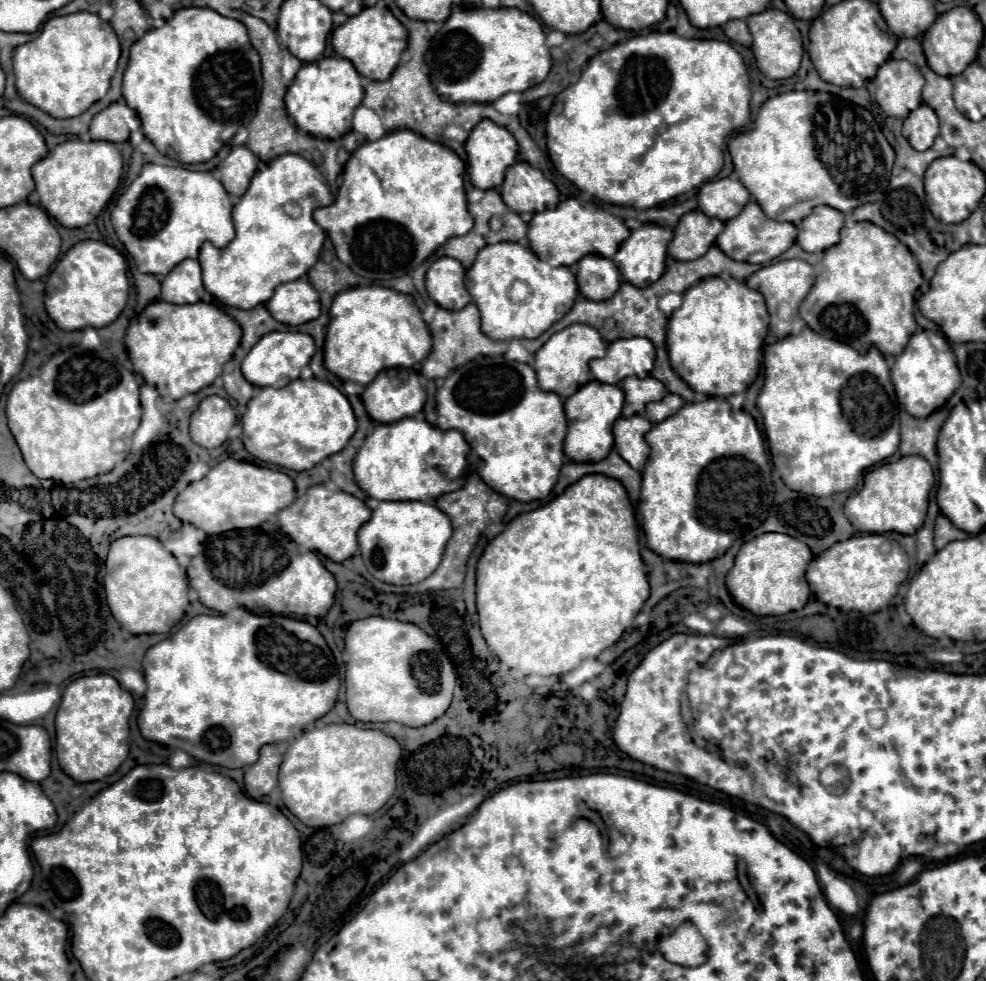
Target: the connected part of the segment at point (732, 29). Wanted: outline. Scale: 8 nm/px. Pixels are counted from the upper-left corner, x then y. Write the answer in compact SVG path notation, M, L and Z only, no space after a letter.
M741 19L739 21L729 21L729 23L723 25L723 31L731 41L735 41L739 45L745 45L745 47L751 45L751 33L747 29L747 21L741 21Z

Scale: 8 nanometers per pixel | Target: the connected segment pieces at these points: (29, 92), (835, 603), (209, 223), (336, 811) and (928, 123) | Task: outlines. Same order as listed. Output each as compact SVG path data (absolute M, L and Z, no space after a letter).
M79 11L51 17L33 41L19 45L13 57L19 95L55 119L77 117L105 97L116 72L121 46L111 25L95 13Z
M855 535L817 555L807 567L807 581L811 593L825 605L841 611L875 613L889 605L907 573L909 557L897 541L885 535Z
M147 163L139 177L117 199L115 209L111 211L111 223L127 253L137 261L137 269L151 275L167 275L183 259L197 259L199 247L205 241L211 241L215 247L225 247L235 237L229 193L211 173L153 163Z
M325 725L321 729L307 729L289 745L281 763L279 789L283 803L307 827L331 827L355 813L373 815L387 803L387 799L395 791L399 755L399 743L377 729L359 729L355 725Z
M925 103L919 105L913 113L909 113L909 117L903 123L903 137L907 137L911 147L917 151L929 149L937 135L939 135L937 115Z

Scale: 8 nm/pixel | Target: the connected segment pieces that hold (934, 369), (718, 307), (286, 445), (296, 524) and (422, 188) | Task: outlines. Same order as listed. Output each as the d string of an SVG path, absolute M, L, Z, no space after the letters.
M923 330L909 339L905 351L895 359L891 367L891 379L895 385L897 401L913 417L929 417L935 409L943 407L947 399L959 389L961 373L957 369L953 353L945 335L939 331Z
M707 277L683 293L683 305L669 317L667 353L673 371L697 393L731 397L755 383L769 329L761 293L733 277Z
M315 377L307 381L305 379L291 381L281 389L263 387L261 393L247 403L247 411L241 417L241 425L243 425L243 445L253 457L271 465L293 469L293 471L311 469L317 463L321 463L325 457L339 453L349 443L349 439L357 429L357 421L347 397L339 389L335 389L331 383L319 381Z
M313 485L305 491L305 495L297 497L293 505L281 509L277 515L279 527L287 533L297 545L309 551L317 551L335 563L343 563L359 551L357 531L369 521L371 509L357 497L345 491L331 491L327 485Z
M397 129L377 141L359 145L359 149L351 153L343 171L343 183L339 187L337 199L333 205L317 209L313 219L329 233L337 257L357 275L373 281L401 277L409 273L411 267L415 269L421 265L447 239L471 231L473 217L467 211L463 173L465 163L451 149L425 139L415 131Z

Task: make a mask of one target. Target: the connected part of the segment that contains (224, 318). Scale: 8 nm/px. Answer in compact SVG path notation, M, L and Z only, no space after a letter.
M153 301L127 327L125 347L135 371L147 385L155 387L165 399L181 399L187 393L211 385L223 365L233 357L241 341L241 327L221 307L213 303L169 305L167 301Z

